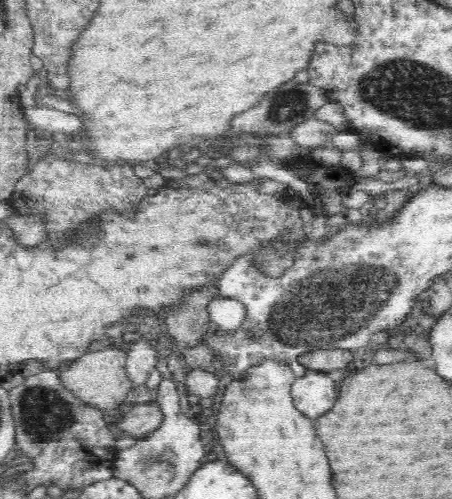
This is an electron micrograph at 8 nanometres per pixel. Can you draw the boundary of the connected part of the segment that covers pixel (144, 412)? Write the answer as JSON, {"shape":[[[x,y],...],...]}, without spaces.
{"shape":[[[156,402],[135,404],[128,413],[120,416],[118,426],[125,435],[141,439],[162,426],[164,413]]]}

